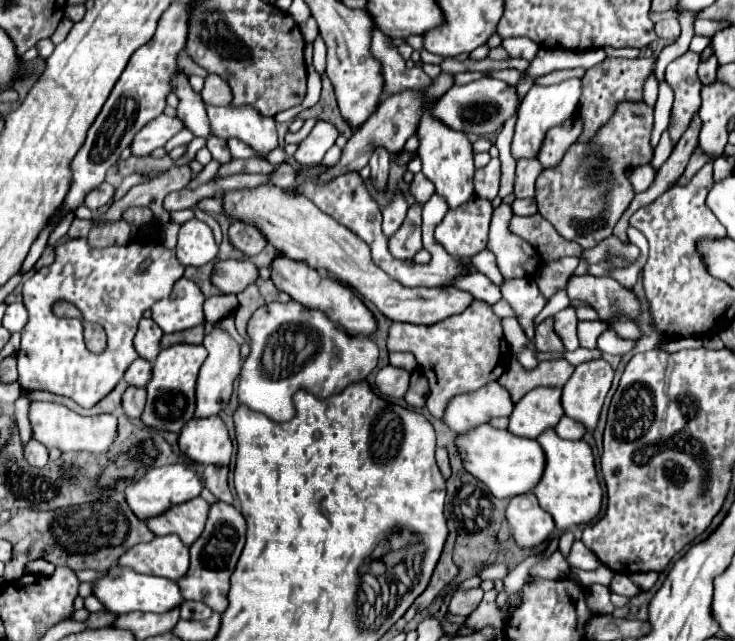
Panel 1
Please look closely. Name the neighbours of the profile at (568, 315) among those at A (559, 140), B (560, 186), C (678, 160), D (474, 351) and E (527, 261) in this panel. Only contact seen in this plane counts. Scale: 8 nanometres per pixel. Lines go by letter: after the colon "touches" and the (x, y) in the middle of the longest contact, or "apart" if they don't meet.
A: apart
B: apart
C: apart
D: apart
E: apart

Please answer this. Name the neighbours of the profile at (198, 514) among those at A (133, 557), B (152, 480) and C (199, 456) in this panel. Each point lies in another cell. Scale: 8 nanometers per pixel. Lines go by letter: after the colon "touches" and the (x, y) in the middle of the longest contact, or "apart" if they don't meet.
A: touches (176, 536)
B: touches (171, 508)
C: apart

